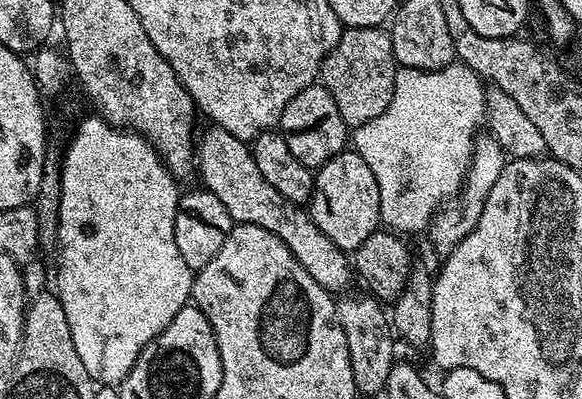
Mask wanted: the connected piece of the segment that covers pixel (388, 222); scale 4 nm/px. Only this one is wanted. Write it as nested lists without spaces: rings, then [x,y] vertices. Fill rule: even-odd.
[[[456,60],[440,70],[414,70],[408,66],[396,69],[389,108],[369,120],[369,124],[361,124],[353,130],[353,149],[365,160],[369,172],[373,172],[373,180],[377,180],[379,221],[386,229],[408,236],[430,227],[431,219],[446,203],[443,201],[456,197],[465,177],[471,147],[486,116],[485,83],[463,62]]]

